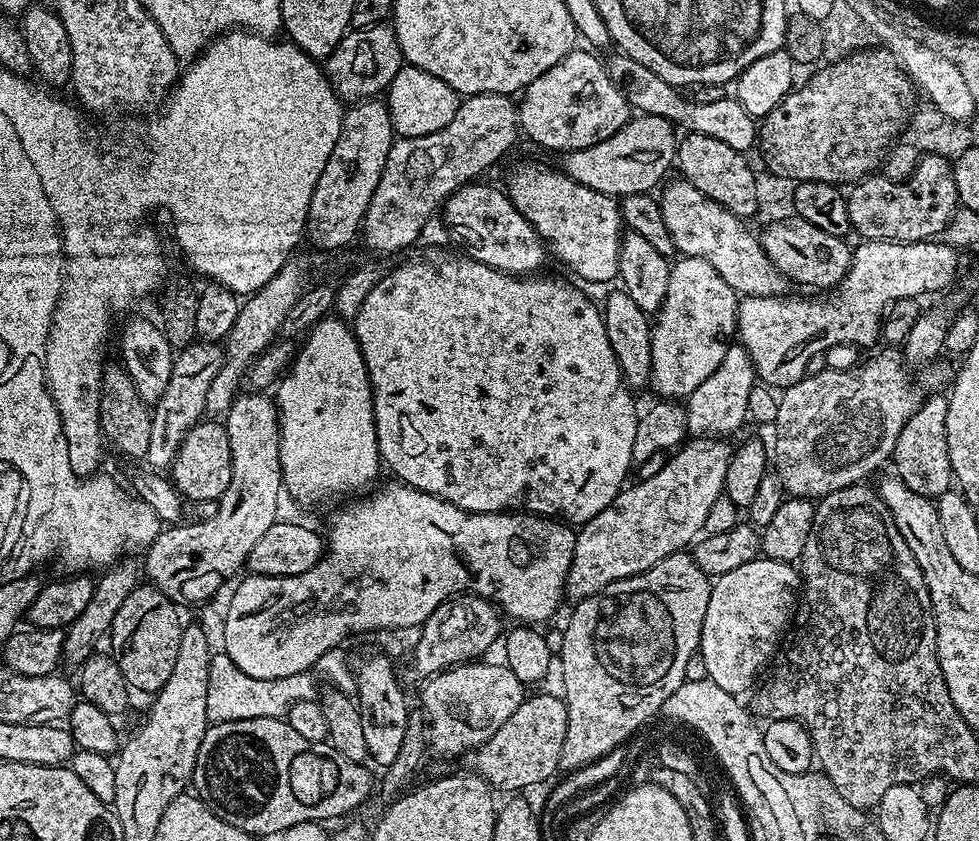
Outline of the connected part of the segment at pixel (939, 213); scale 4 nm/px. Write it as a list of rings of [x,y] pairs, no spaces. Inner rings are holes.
[[[944,154],[925,155],[922,170],[913,172],[907,180],[889,180],[883,174],[873,174],[859,181],[847,193],[852,232],[860,235],[861,241],[899,244],[939,237],[960,204],[958,190],[954,186],[953,161],[948,158]]]

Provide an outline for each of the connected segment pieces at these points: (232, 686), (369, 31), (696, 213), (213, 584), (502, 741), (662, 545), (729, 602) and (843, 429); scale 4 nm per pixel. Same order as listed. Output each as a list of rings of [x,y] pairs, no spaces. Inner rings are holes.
[[[222,650],[213,651],[210,682],[206,690],[206,714],[214,724],[238,722],[242,718],[287,717],[288,711],[299,700],[313,699],[317,688],[310,677],[308,672],[303,672],[290,678],[273,680],[250,678],[250,674],[242,674],[242,670],[238,670],[238,666],[234,666],[234,662]]]
[[[382,23],[349,31],[348,35],[342,38],[342,42],[338,42],[336,49],[328,55],[326,71],[328,81],[337,96],[345,105],[351,106],[361,100],[375,100],[386,93],[404,63],[405,58],[400,53],[394,30],[387,23]]]
[[[683,178],[673,184],[665,183],[658,199],[662,219],[669,228],[677,251],[685,257],[698,257],[710,263],[722,279],[741,297],[787,295],[790,282],[766,257],[759,237],[744,226],[745,221],[726,206],[706,198],[698,186]],[[664,192],[664,193],[663,193]]]
[[[248,390],[236,397],[236,400],[230,406],[227,415],[223,417],[222,423],[226,430],[226,434],[229,435],[230,440],[230,484],[227,486],[225,492],[221,494],[219,502],[220,509],[218,514],[214,514],[214,518],[209,520],[196,520],[191,522],[192,524],[187,524],[187,522],[181,522],[178,524],[173,524],[171,526],[165,527],[156,536],[156,541],[153,542],[149,548],[146,550],[146,555],[148,557],[143,557],[142,568],[148,576],[151,583],[155,588],[159,590],[162,594],[166,594],[172,599],[172,601],[177,604],[177,606],[185,606],[184,604],[200,604],[203,600],[208,600],[220,587],[224,584],[224,579],[227,576],[232,576],[235,574],[239,568],[243,569],[245,567],[250,550],[254,550],[254,546],[258,543],[258,538],[262,538],[262,534],[266,534],[266,530],[270,530],[270,526],[276,523],[278,519],[278,513],[276,511],[280,508],[280,496],[282,497],[282,481],[284,475],[282,474],[282,466],[280,465],[280,413],[276,406],[276,401],[271,395],[266,395],[260,390]]]
[[[529,695],[498,726],[494,738],[482,742],[470,756],[471,771],[481,776],[493,789],[508,794],[516,794],[519,788],[532,788],[543,780],[551,778],[560,768],[560,755],[562,754],[562,741],[566,738],[566,706],[559,695],[532,696]]]
[[[724,438],[689,439],[683,447],[673,451],[665,459],[662,470],[658,470],[654,478],[640,480],[636,484],[629,483],[616,495],[614,502],[610,502],[610,506],[602,510],[602,514],[587,520],[576,532],[574,562],[568,571],[566,585],[567,595],[573,596],[573,601],[576,602],[588,596],[597,596],[611,584],[642,574],[650,570],[650,566],[662,562],[662,558],[685,551],[705,531],[704,523],[710,508],[724,496],[726,466],[734,451],[733,445],[728,443]]]
[[[765,556],[756,557],[735,570],[728,570],[713,581],[698,649],[705,659],[710,680],[735,696],[753,689],[762,666],[773,656],[791,618],[793,621],[801,586],[802,581],[795,565],[779,563]]]
[[[895,347],[885,349],[873,360],[864,360],[855,368],[838,370],[825,367],[822,372],[813,371],[779,393],[778,416],[774,423],[774,468],[783,491],[789,497],[819,501],[821,496],[834,490],[867,481],[871,472],[878,471],[884,463],[887,465],[891,461],[898,434],[907,420],[919,410],[922,396],[916,393],[908,377],[910,372],[903,355]]]

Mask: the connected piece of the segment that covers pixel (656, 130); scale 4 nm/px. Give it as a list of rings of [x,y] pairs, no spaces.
[[[633,115],[628,123],[622,126],[622,130],[618,130],[618,134],[594,146],[567,153],[563,157],[562,171],[582,186],[590,186],[590,190],[598,190],[613,198],[651,193],[661,187],[668,167],[673,167],[678,143],[676,132],[677,129],[666,118]]]

